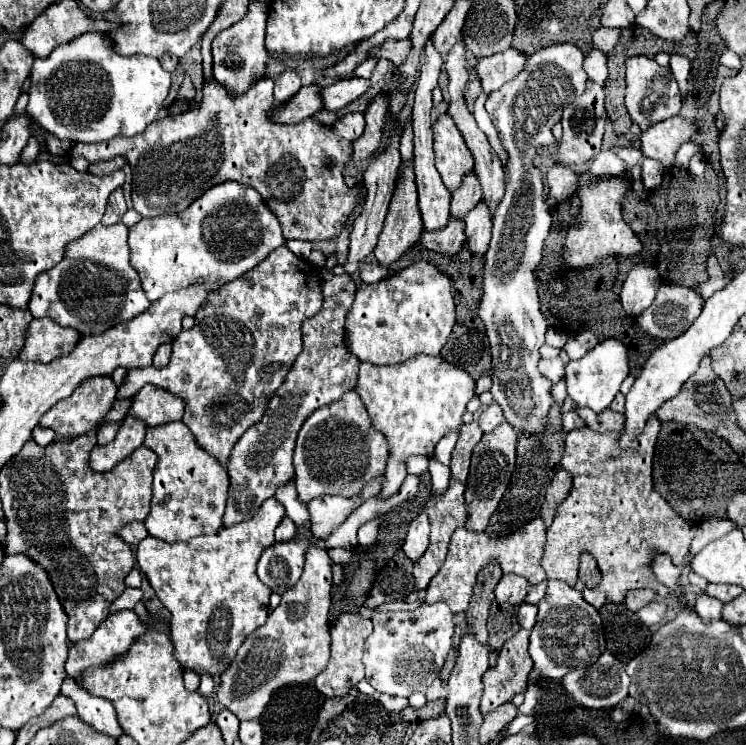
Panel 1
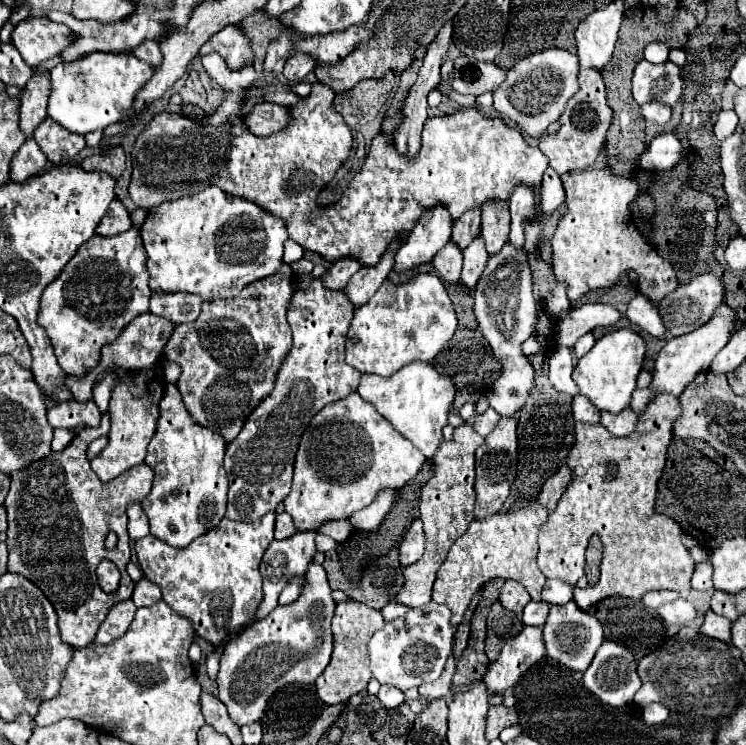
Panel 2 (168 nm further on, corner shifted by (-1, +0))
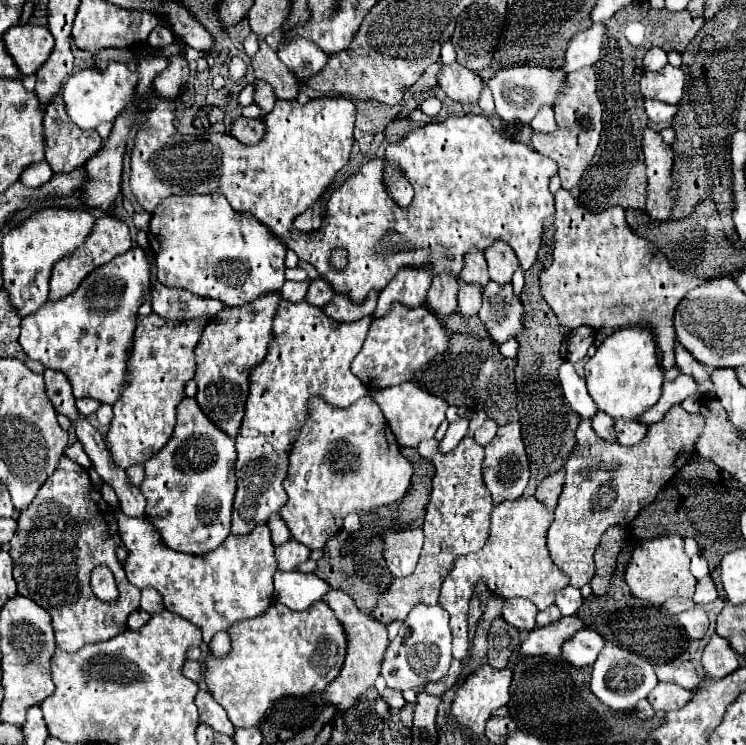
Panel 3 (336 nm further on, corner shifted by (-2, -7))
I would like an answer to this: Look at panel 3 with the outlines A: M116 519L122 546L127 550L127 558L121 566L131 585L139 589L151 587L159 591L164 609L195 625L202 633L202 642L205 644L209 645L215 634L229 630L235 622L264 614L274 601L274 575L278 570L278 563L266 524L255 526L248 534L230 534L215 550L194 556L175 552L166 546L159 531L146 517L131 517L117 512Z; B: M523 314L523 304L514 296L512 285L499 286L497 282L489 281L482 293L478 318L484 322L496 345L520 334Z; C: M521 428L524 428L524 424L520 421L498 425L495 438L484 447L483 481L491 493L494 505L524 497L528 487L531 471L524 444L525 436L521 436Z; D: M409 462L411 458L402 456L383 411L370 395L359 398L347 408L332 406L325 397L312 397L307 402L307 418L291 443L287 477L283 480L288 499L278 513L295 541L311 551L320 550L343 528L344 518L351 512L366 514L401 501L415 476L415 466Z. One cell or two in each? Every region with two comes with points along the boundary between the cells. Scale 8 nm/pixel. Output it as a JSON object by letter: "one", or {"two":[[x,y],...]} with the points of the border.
{"A":"one","B":"one","C":"one","D":"one"}

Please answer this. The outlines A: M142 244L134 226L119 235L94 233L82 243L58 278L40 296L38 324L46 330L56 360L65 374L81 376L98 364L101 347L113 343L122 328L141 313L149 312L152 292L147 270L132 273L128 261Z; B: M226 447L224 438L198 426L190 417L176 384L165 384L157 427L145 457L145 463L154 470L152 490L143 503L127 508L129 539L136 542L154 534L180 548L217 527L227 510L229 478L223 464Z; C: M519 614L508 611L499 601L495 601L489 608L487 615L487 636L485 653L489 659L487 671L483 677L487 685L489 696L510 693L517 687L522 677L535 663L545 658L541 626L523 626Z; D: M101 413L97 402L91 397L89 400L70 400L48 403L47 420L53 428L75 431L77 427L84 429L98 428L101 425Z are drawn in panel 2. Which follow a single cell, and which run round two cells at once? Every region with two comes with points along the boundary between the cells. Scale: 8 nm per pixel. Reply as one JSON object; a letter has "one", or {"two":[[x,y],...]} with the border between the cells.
{"A":"one","B":{"two":[[141,504],[148,520],[148,530],[150,533]]},"C":{"two":[[523,626],[502,645],[497,657],[489,662]]},"D":"one"}

